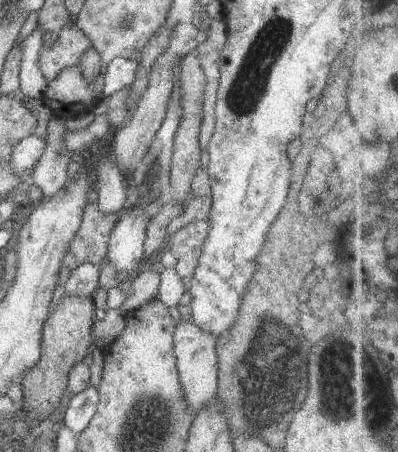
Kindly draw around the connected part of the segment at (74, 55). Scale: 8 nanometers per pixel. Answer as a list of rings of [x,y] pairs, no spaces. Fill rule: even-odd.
[[[64,25],[58,33],[56,43],[40,50],[39,69],[48,82],[54,81],[64,67],[77,66],[80,57],[90,48],[90,39],[76,25]]]

